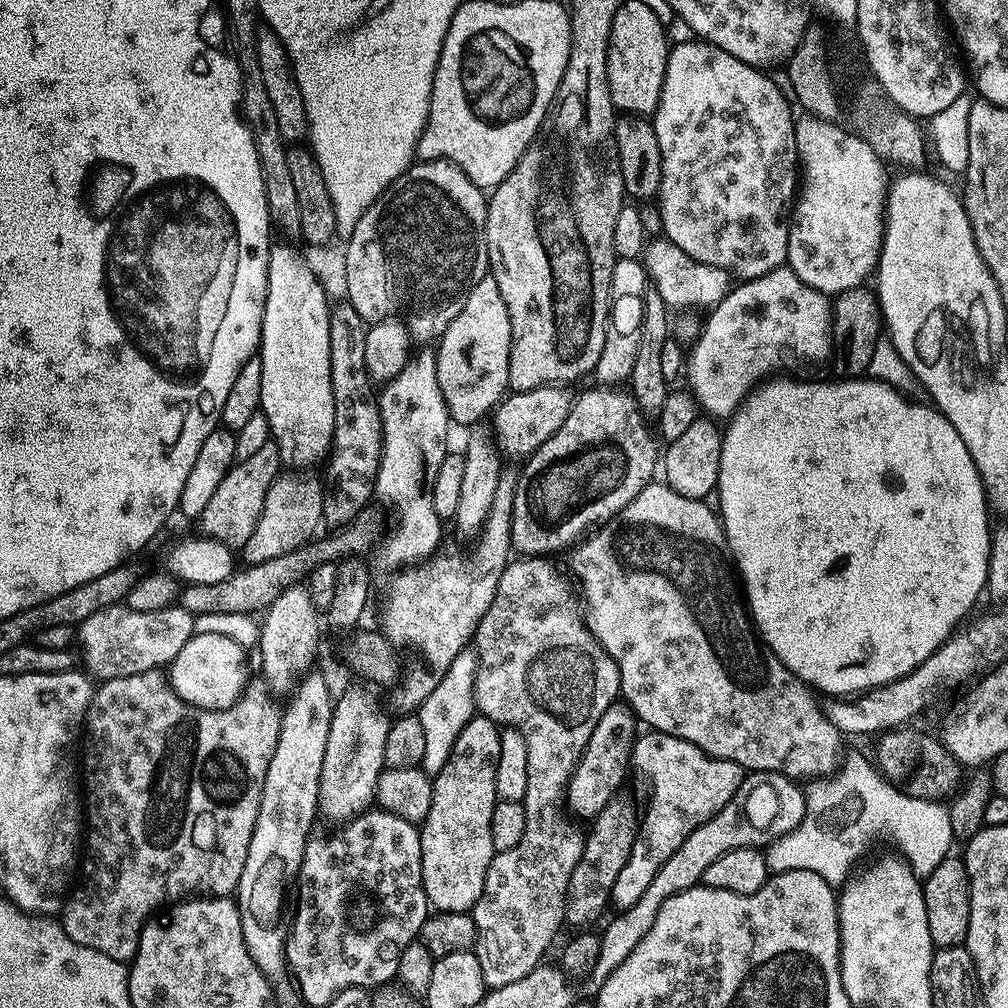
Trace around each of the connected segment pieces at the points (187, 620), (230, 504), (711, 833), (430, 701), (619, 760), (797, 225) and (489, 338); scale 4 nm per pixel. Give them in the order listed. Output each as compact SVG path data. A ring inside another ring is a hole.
M119 603L106 610L98 610L98 614L90 614L86 622L78 625L78 644L80 640L84 647L83 667L89 677L100 682L171 665L172 659L192 635L194 616L181 606L143 612Z
M275 442L261 446L250 458L237 460L232 469L222 478L218 490L210 498L206 510L198 517L198 524L205 537L222 542L233 550L243 549L246 538L254 534L258 518L262 514L262 505L266 503L266 490L281 475L280 447Z
M749 771L738 786L734 798L730 798L730 802L726 802L726 806L722 806L714 818L695 828L686 842L682 842L682 846L678 846L678 850L666 858L662 870L654 874L654 882L642 890L642 898L638 898L634 906L616 914L620 916L614 917L605 926L604 932L599 933L598 962L590 977L591 983L599 986L606 982L606 978L610 978L610 974L632 953L634 946L646 938L650 926L654 926L654 918L658 918L658 910L662 910L662 902L674 894L685 892L687 888L697 887L710 862L722 858L722 854L730 850L760 848L796 827L804 816L804 792L796 784L799 783L782 772Z
M468 650L460 652L446 674L440 676L436 688L423 700L418 707L416 715L425 731L425 753L420 765L425 773L435 776L442 770L457 741L458 734L465 728L475 711L475 700L473 698L473 678L476 676L476 658Z
M627 703L611 704L606 714L598 718L598 726L594 726L594 734L590 734L588 748L580 756L576 773L568 786L567 803L573 813L576 811L582 816L588 816L587 818L594 818L606 806L606 802L610 802L613 796L621 791L620 783L628 772L628 764L633 763L632 745L636 743L637 735L636 713Z
M804 114L796 120L796 155L799 163L802 165L802 183L798 188L798 195L794 201L794 207L790 217L788 226L788 258L787 267L794 270L794 274L798 274L798 278L802 278L802 282L806 282L810 286L814 286L819 292L825 294L839 294L850 290L851 288L859 288L865 283L864 280L875 273L880 263L880 249L884 246L884 236L886 229L886 201L889 199L890 193L890 176L884 173L886 164L880 159L880 156L864 141L860 136L856 135L848 128L830 120L824 120L820 115Z
M489 274L470 290L466 306L458 310L458 318L446 326L435 345L436 373L442 398L451 419L469 426L476 426L484 414L501 401L509 391L508 359L512 345L512 327L502 290Z

